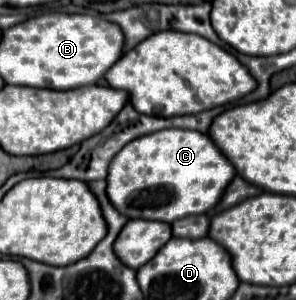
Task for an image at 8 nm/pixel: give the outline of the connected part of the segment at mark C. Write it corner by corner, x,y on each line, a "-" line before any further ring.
168,128
142,136
114,156
108,166
106,194
126,218
174,222
190,214
204,214
218,202
234,178
234,166
212,144
210,136
194,130

